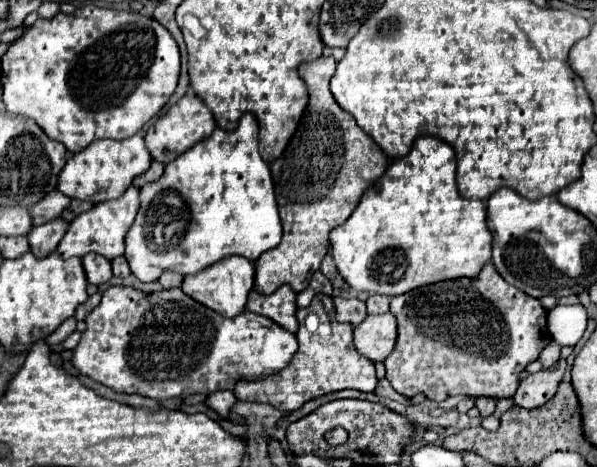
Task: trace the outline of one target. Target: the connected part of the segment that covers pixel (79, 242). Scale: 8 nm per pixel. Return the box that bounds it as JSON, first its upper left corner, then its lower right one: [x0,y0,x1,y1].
[56,186,140,260]

